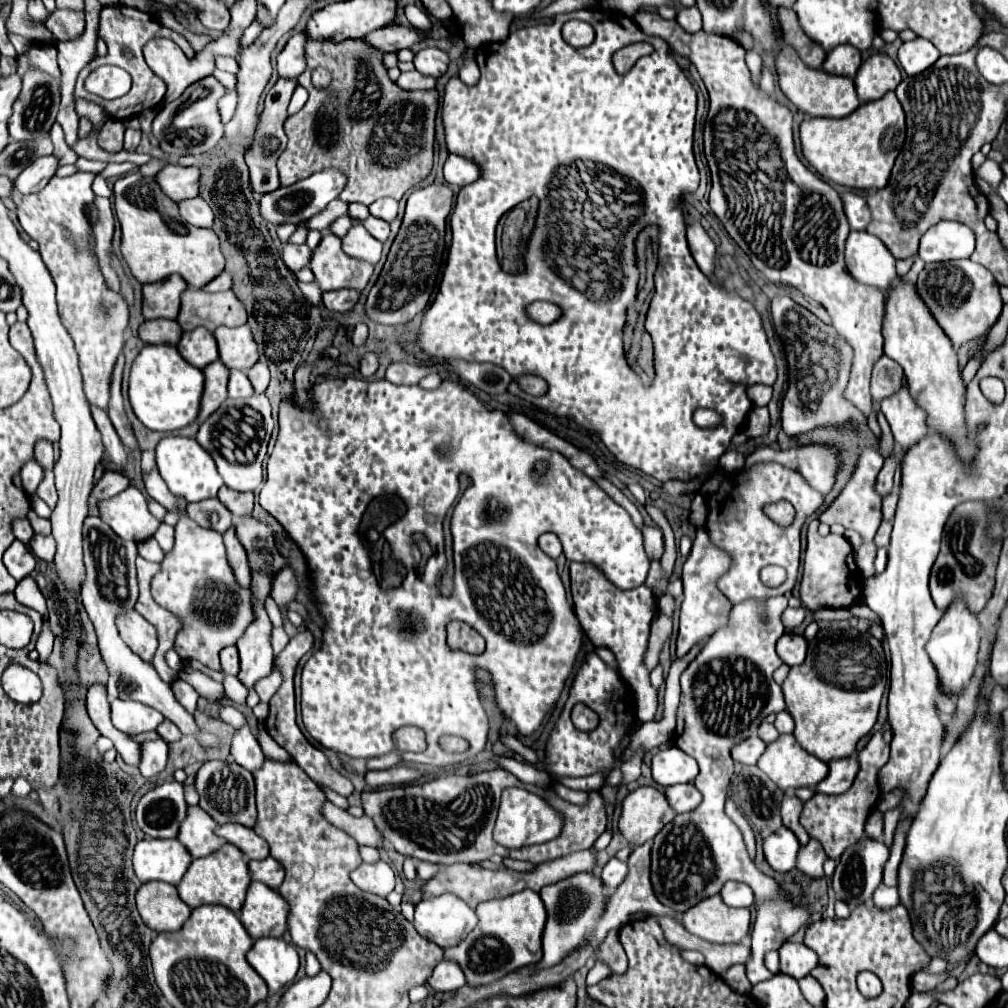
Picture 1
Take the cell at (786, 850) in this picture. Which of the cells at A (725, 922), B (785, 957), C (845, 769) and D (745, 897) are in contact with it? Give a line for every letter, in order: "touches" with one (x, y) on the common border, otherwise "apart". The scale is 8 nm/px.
A: apart
B: apart
C: apart
D: apart

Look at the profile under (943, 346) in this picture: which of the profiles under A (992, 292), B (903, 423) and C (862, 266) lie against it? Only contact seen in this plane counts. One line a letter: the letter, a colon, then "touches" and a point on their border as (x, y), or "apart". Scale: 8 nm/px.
A: touches (933, 318)
B: touches (918, 405)
C: touches (892, 284)

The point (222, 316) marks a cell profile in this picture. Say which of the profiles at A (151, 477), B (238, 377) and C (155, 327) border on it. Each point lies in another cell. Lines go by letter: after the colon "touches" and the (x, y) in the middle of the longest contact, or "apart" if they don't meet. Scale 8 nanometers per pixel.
A: apart
B: apart
C: touches (179, 325)

